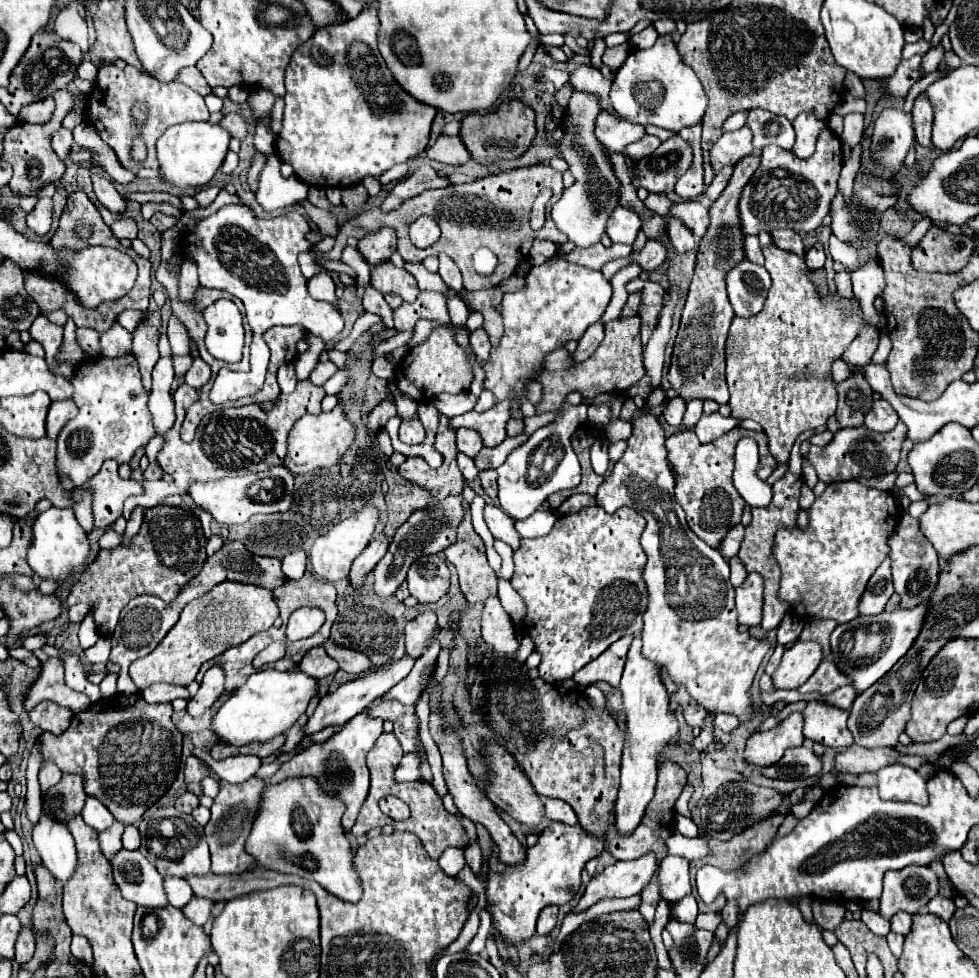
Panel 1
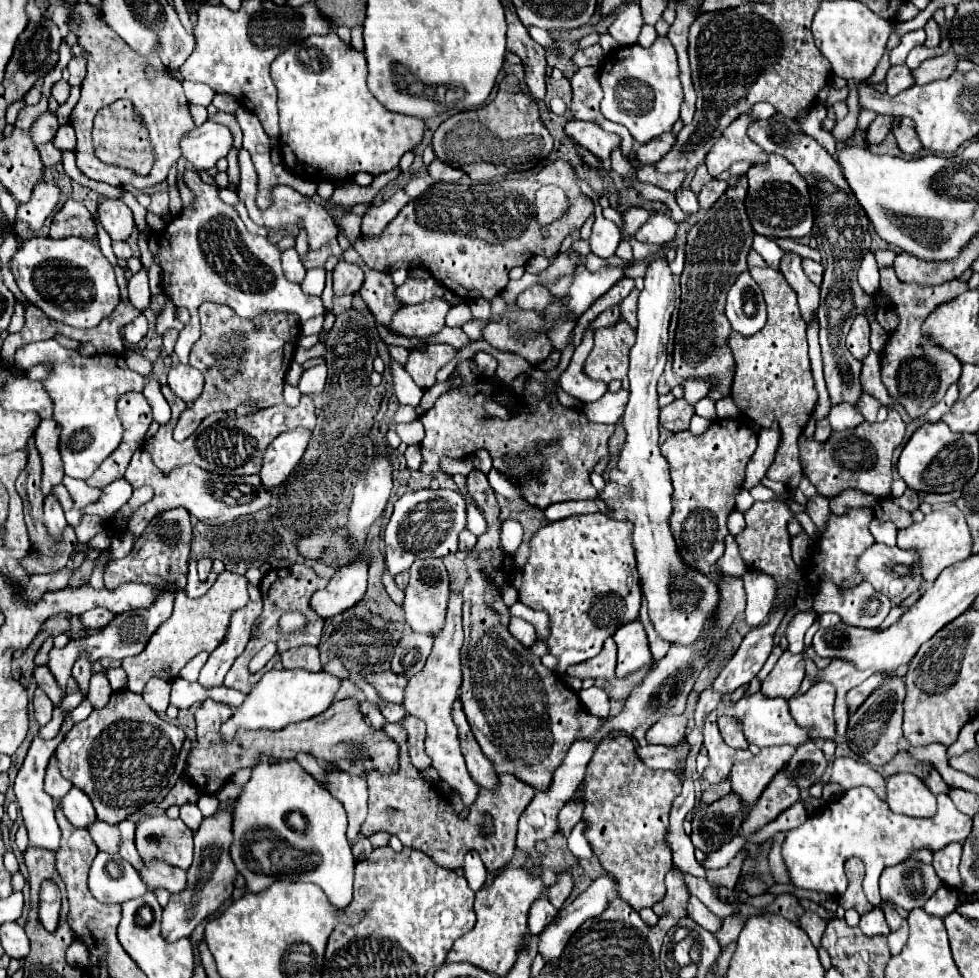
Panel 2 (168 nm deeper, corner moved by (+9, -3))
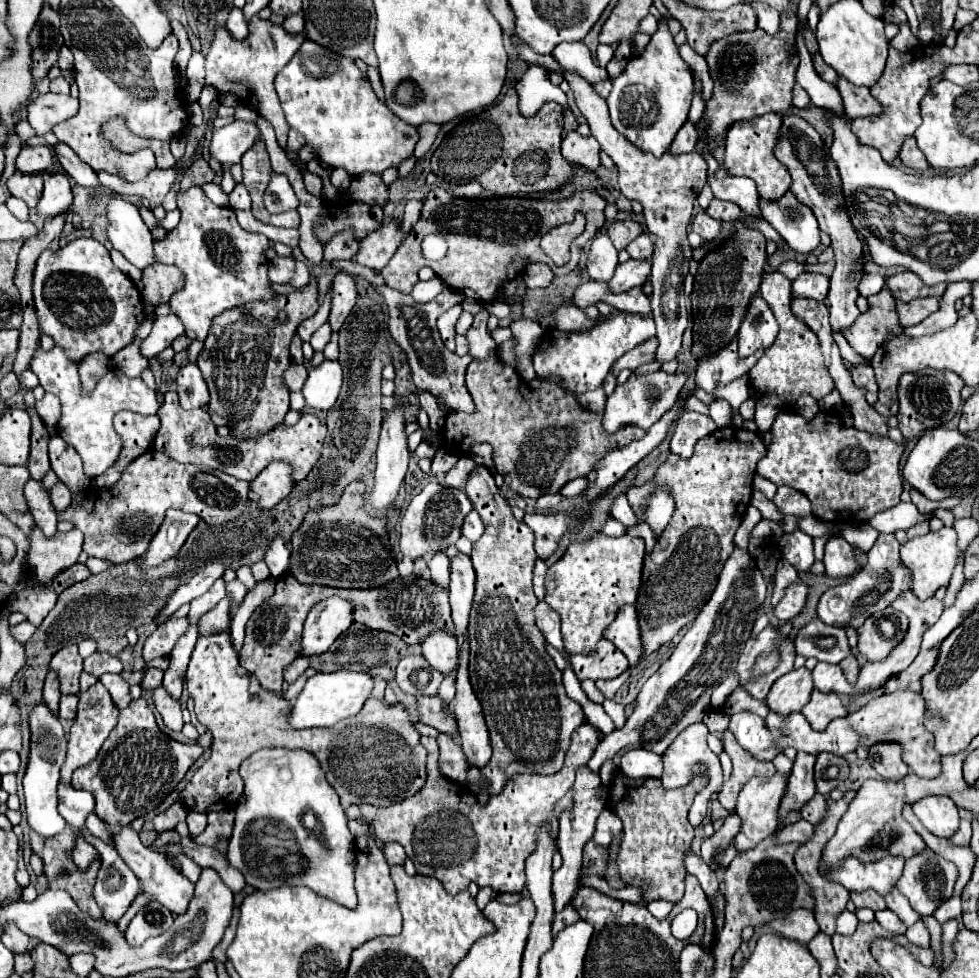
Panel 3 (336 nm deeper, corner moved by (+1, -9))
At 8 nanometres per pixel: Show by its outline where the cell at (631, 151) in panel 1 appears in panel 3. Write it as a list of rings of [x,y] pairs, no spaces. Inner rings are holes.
[[[687,121],[685,127],[681,127],[681,131],[677,133],[677,137],[673,139],[673,143],[671,143],[669,149],[673,153],[691,153],[695,149],[695,145],[697,145],[697,139],[699,139],[697,127],[691,121]]]

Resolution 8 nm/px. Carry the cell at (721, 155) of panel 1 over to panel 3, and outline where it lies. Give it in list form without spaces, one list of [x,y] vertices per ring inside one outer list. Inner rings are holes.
[[[769,113],[753,119],[743,119],[737,121],[729,127],[725,133],[725,167],[733,175],[743,175],[755,181],[759,197],[767,201],[777,201],[781,199],[791,185],[791,175],[785,165],[777,161],[773,155],[775,143],[779,139],[779,129],[781,129],[781,115],[779,113]]]

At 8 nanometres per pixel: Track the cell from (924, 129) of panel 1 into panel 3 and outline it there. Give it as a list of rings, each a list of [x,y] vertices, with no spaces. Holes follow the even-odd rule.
[[[915,137],[905,139],[903,149],[901,149],[901,153],[899,153],[899,159],[903,161],[905,167],[911,167],[911,169],[915,169],[915,171],[925,171],[925,169],[929,167],[925,155],[919,151],[919,147],[917,147],[917,143],[915,143]]]

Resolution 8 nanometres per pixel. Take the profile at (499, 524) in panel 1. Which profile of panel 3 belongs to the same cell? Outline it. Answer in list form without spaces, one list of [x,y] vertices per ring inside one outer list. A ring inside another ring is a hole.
[[[471,511],[465,521],[463,521],[463,527],[461,527],[461,535],[467,537],[469,541],[477,541],[485,531],[485,525],[481,521],[481,517],[477,515],[477,511]]]

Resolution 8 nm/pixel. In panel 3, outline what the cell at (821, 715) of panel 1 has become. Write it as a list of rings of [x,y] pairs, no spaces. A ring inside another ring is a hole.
[[[819,689],[813,691],[811,701],[803,707],[803,717],[809,721],[809,725],[815,731],[825,731],[825,727],[837,719],[847,715],[845,707],[841,705],[837,693],[821,693]]]

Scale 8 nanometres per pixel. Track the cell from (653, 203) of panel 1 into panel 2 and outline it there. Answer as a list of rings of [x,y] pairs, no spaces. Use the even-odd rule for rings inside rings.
[[[631,207],[623,213],[623,219],[625,219],[625,229],[623,233],[625,235],[635,235],[637,229],[641,229],[645,225],[645,221],[651,217],[649,211],[641,209],[641,207]]]

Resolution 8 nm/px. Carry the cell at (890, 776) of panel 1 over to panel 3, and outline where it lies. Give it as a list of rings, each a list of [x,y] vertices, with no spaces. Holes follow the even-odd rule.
[[[927,797],[913,805],[921,823],[937,837],[949,839],[959,829],[959,809],[949,797]]]

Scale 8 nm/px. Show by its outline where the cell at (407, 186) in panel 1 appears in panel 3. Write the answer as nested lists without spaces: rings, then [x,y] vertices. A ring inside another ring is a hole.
[[[397,223],[383,225],[381,229],[373,231],[373,235],[367,235],[365,239],[359,241],[359,251],[351,261],[381,271],[389,263],[391,255],[397,251],[399,243],[401,243],[399,225]]]

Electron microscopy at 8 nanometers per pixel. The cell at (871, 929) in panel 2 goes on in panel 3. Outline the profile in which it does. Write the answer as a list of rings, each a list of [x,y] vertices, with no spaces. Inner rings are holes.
[[[889,909],[877,911],[877,913],[875,913],[875,919],[881,923],[881,927],[885,927],[887,931],[891,931],[891,933],[895,933],[895,935],[901,935],[901,933],[907,931],[905,923],[901,923],[901,919],[899,919],[893,911],[889,911]]]

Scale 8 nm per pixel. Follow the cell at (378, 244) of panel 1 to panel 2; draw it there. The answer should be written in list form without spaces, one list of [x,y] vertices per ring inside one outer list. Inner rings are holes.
[[[341,259],[333,269],[333,291],[337,295],[357,293],[363,281],[365,281],[365,273],[357,263],[347,263]]]

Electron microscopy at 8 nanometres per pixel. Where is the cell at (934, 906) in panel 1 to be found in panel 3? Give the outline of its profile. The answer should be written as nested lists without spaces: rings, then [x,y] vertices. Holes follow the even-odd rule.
[[[953,895],[951,899],[947,899],[945,903],[939,905],[939,909],[933,913],[933,917],[939,923],[945,923],[945,921],[955,919],[955,917],[961,917],[961,899],[957,895]]]

